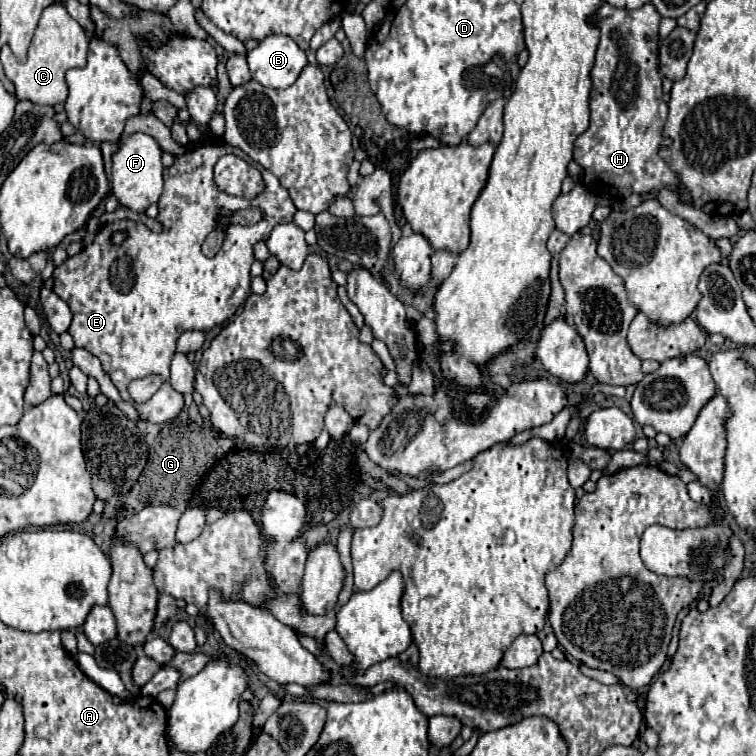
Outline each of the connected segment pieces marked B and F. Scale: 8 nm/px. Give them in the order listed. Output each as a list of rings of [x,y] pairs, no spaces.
[[[267,36],[247,54],[251,76],[267,88],[291,86],[307,66],[305,52],[289,36]]]
[[[131,134],[121,140],[121,148],[113,154],[111,170],[111,194],[117,198],[121,208],[133,212],[145,212],[149,204],[157,202],[163,190],[163,166],[161,166],[161,148],[147,134]]]

